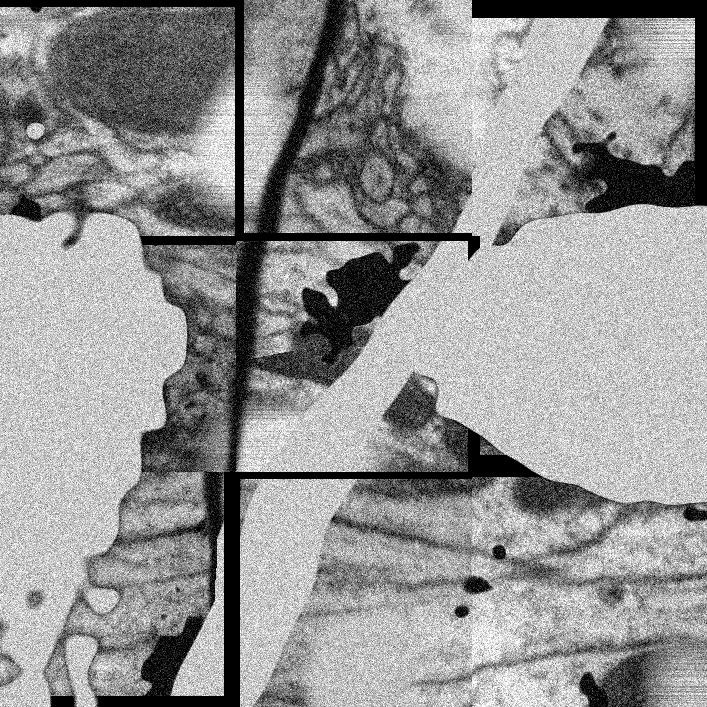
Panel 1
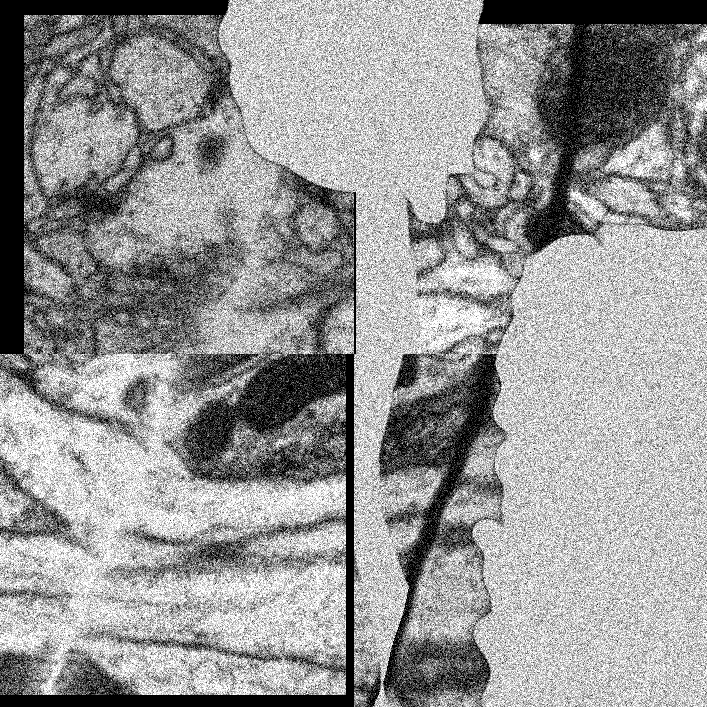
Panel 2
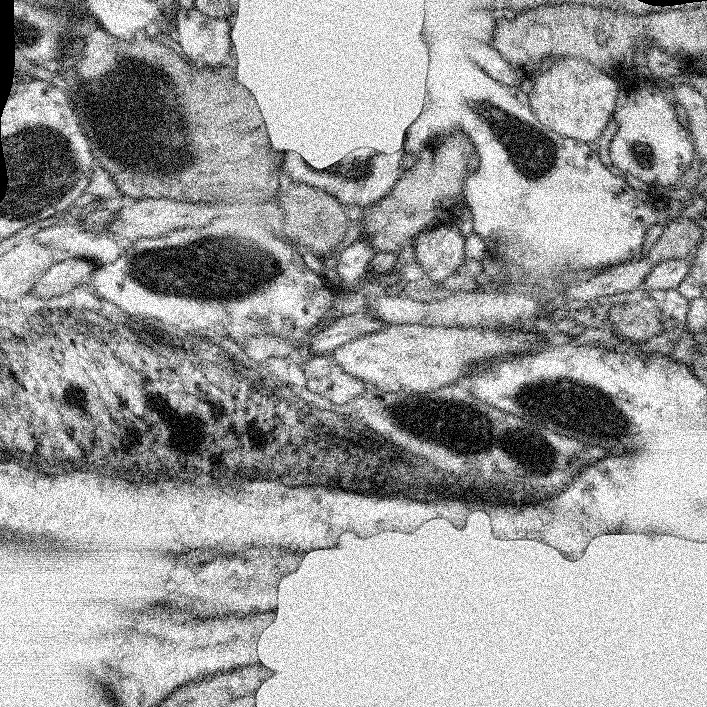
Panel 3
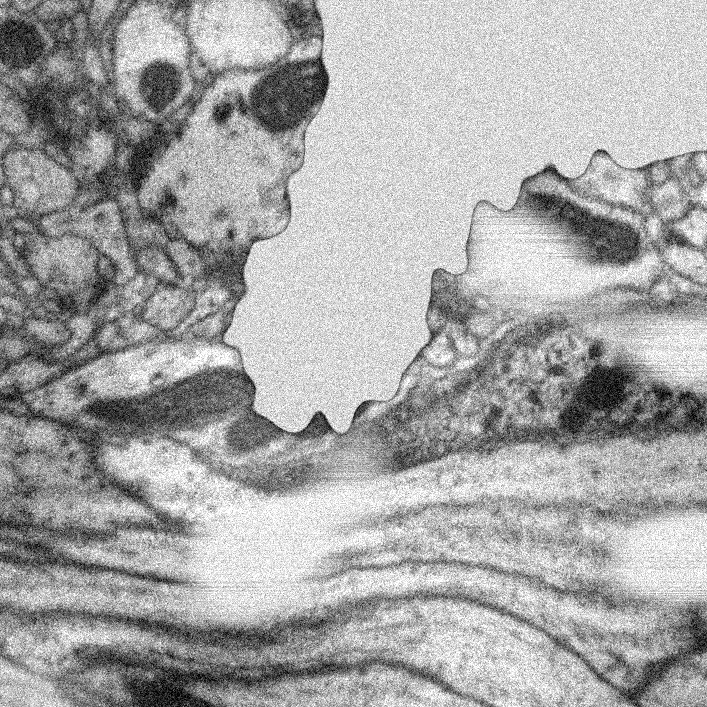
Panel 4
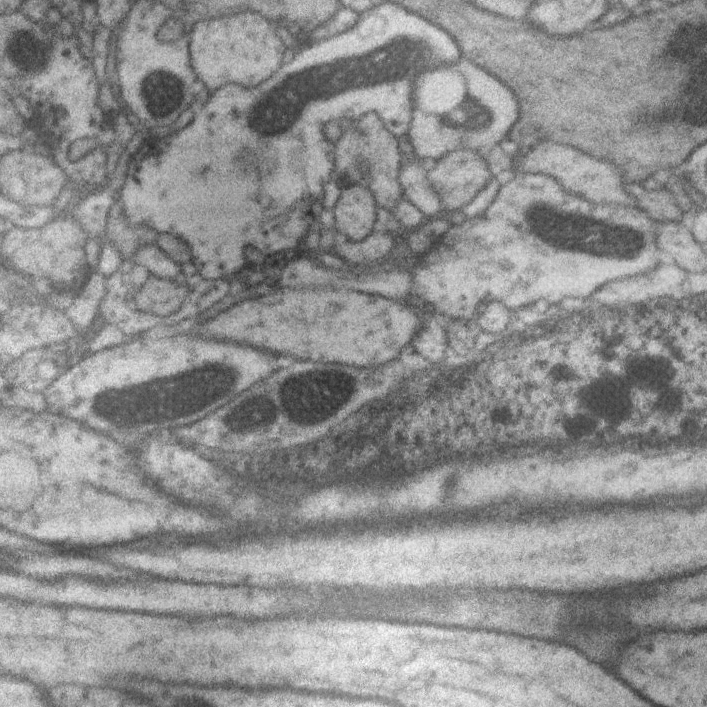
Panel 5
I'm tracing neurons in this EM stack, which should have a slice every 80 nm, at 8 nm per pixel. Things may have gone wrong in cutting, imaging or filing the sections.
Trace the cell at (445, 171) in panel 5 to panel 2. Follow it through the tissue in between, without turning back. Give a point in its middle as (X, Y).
(489, 166)

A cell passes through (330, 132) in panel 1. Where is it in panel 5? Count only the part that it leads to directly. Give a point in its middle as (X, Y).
(367, 141)

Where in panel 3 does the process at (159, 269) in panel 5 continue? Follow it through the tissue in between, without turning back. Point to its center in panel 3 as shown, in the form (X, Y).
(665, 276)

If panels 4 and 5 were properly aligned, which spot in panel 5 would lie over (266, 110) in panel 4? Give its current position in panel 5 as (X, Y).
(262, 120)

